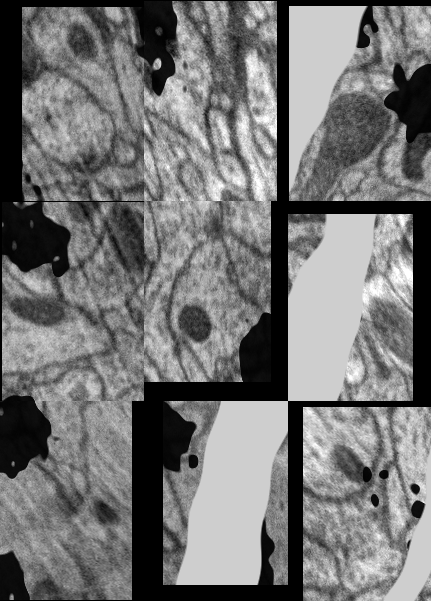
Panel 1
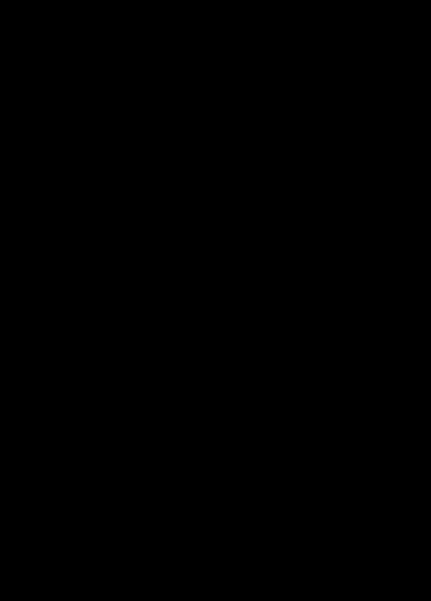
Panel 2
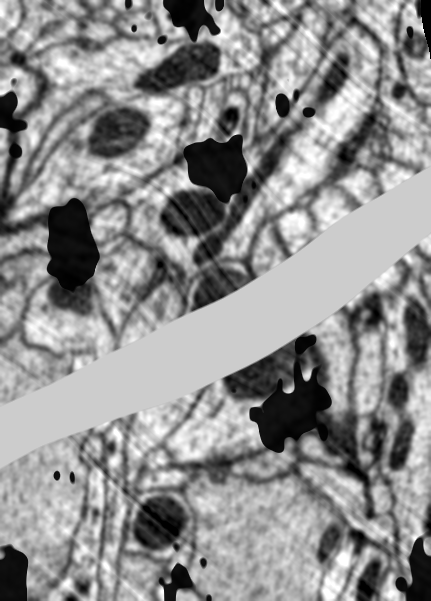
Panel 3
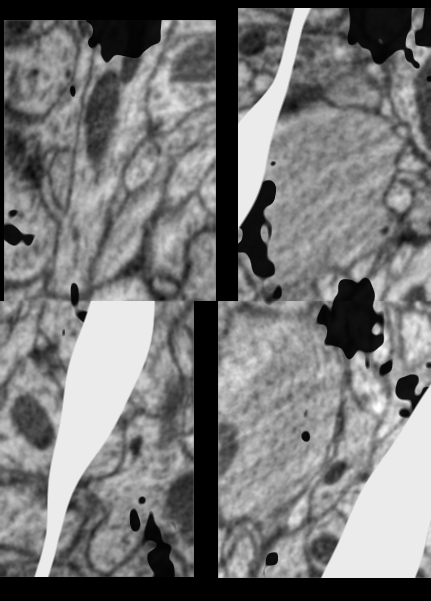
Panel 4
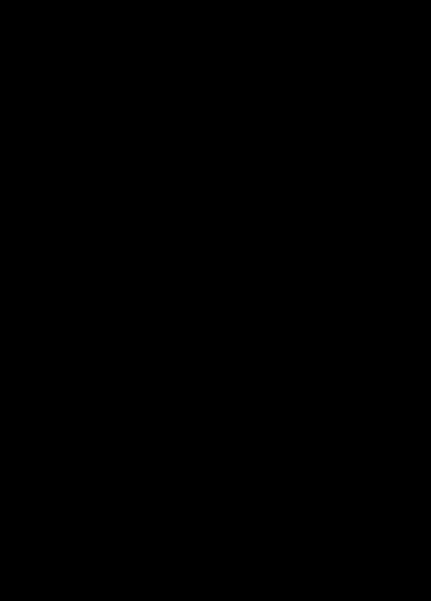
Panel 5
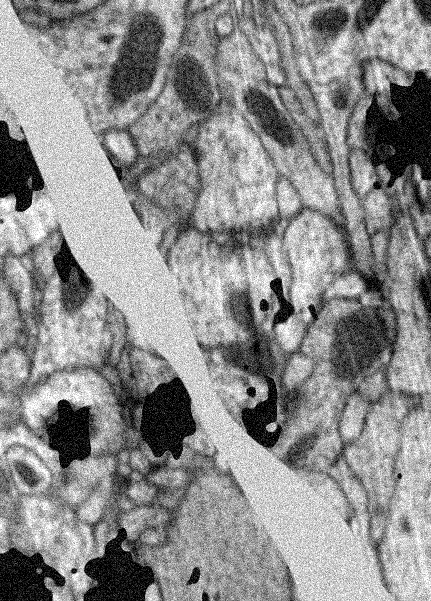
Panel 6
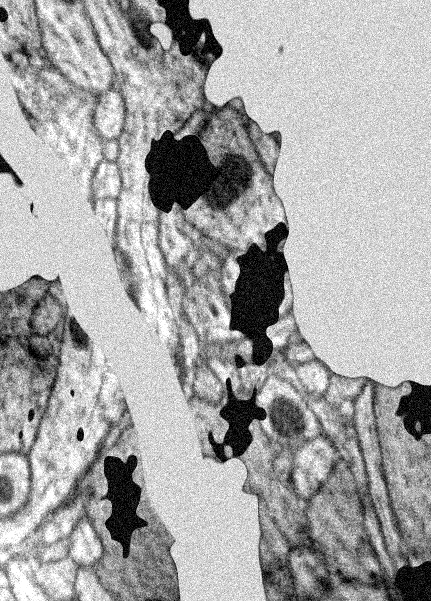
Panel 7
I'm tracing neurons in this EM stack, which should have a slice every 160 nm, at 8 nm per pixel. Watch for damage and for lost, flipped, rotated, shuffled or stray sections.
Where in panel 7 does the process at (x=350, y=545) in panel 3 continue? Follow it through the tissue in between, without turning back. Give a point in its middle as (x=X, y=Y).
(x=85, y=549)

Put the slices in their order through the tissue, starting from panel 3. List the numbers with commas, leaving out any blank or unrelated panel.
3, 7, 4, 6, 1

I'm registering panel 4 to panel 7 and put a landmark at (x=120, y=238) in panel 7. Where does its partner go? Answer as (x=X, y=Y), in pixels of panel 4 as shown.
(x=179, y=496)

